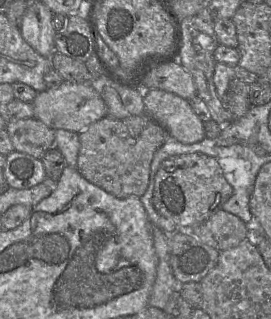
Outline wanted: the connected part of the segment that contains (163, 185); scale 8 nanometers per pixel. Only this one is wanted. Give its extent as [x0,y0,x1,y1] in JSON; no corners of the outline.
[152,152,232,230]

